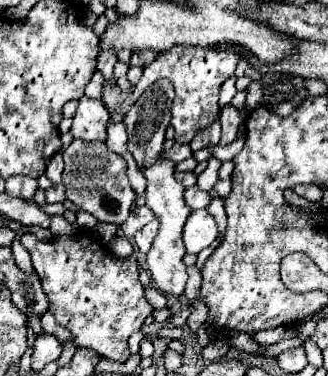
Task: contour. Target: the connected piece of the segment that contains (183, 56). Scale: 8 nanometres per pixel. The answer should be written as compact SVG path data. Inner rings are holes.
M175 46L167 52L161 52L149 66L145 66L141 80L137 82L133 94L123 94L117 86L105 82L105 90L103 90L103 104L107 106L107 110L111 114L115 114L115 120L123 120L127 114L127 108L131 108L131 104L135 102L135 98L139 94L143 94L143 90L147 86L151 86L153 82L167 78L173 82L175 86L175 100L173 100L173 118L171 118L171 126L175 128L175 142L179 144L189 144L193 140L193 136L197 134L197 130L205 128L211 124L211 120L217 118L219 114L219 88L221 84L235 72L237 64L245 60L245 56L241 52L237 52L237 48L229 46L225 50L215 50L215 48L203 48L203 46Z

